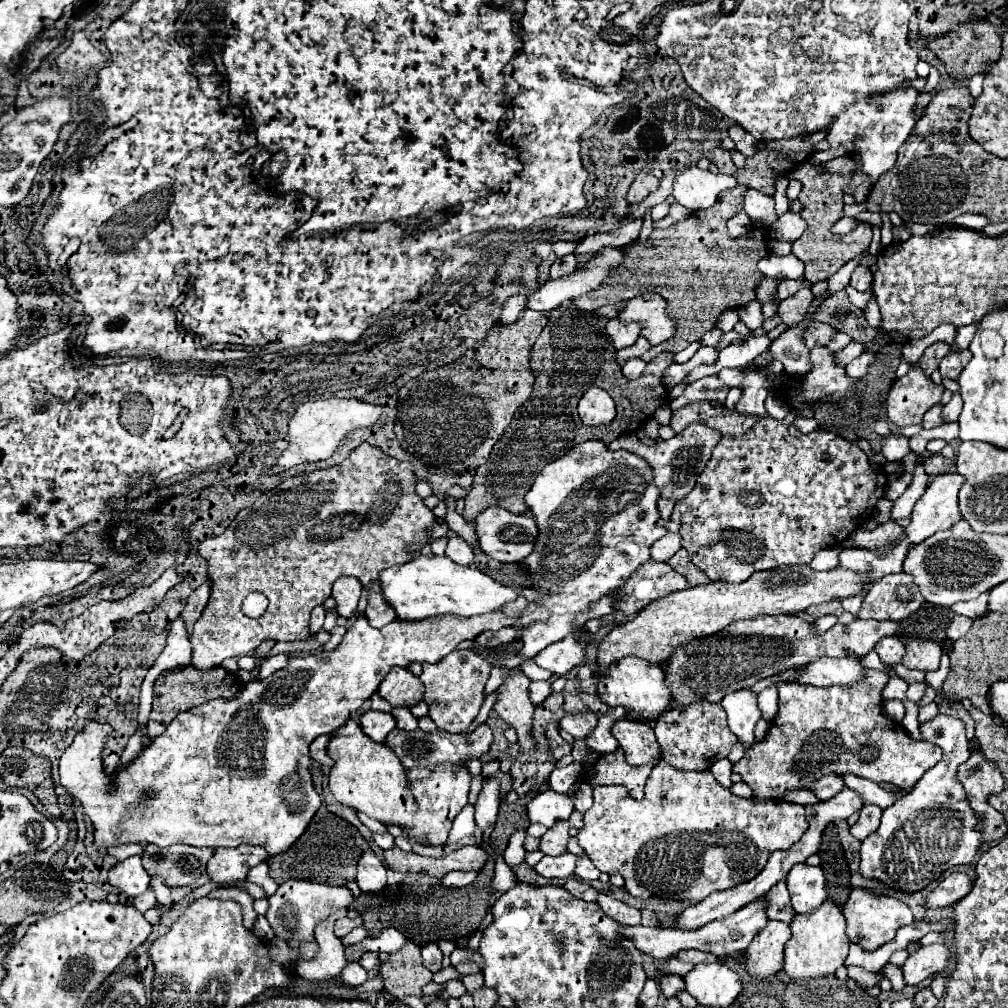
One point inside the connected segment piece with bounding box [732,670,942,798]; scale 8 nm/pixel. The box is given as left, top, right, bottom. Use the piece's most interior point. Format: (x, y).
(840, 730)

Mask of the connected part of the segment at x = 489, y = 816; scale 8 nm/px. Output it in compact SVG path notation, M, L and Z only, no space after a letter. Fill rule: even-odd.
M488 778L480 790L478 802L476 802L476 824L482 832L492 828L498 818L498 806L500 806L500 786L496 780Z

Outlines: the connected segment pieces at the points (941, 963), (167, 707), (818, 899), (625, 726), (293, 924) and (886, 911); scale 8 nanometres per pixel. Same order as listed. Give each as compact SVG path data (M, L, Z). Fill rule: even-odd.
M930 944L922 946L920 950L912 952L904 962L904 980L910 986L922 984L936 972L944 972L944 968L952 962L952 950L944 944Z
M188 666L178 672L158 676L158 680L154 684L154 704L152 704L152 712L150 712L150 720L148 720L148 736L150 738L160 736L176 714L180 714L188 708L194 708L198 704L204 704L206 700L212 700L212 698L220 698L220 696L232 698L238 692L238 688L240 688L240 682L236 680L236 676L226 672L220 666L210 668L208 672L200 672L194 666Z
M804 862L796 864L792 866L788 878L786 884L792 898L792 908L796 912L812 912L828 898L824 892L826 880L820 866L808 866Z
M622 718L612 726L612 734L624 750L628 764L640 766L648 762L660 762L660 744L656 744L654 730L648 724Z
M288 880L278 886L276 894L268 898L270 906L266 912L266 920L270 922L276 938L280 940L298 940L298 942L312 942L314 940L314 930L320 922L324 922L332 912L340 908L350 908L356 906L358 898L346 888L338 886L328 886L328 884L318 884L318 882L304 882L304 880Z
M854 888L850 892L846 906L844 906L844 918L848 922L846 934L848 934L850 942L856 942L866 950L880 948L882 944L890 942L896 936L896 930L900 926L914 922L912 910L908 908L906 902L902 902L894 896L886 896L886 894L878 894L874 890L866 890L866 888Z

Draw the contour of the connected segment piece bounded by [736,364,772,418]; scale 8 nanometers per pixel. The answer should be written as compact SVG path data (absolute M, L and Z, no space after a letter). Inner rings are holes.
M748 364L748 374L746 374L746 380L744 380L744 386L742 386L742 398L740 402L736 404L736 410L740 414L750 414L750 416L758 416L758 418L766 418L768 412L766 412L766 398L770 396L770 386L768 382L758 376L756 372L756 366Z

